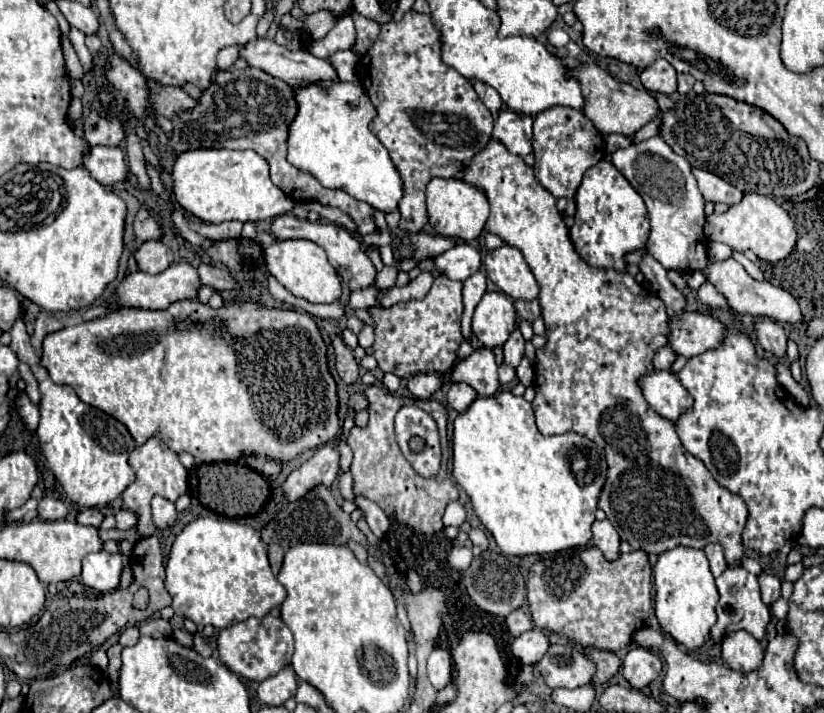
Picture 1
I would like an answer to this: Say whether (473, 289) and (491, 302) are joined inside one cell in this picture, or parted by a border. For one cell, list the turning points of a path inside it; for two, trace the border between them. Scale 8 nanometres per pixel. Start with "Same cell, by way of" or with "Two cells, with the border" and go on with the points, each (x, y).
Two cells, with the border (474, 339), (471, 328), (474, 309), (487, 291)

